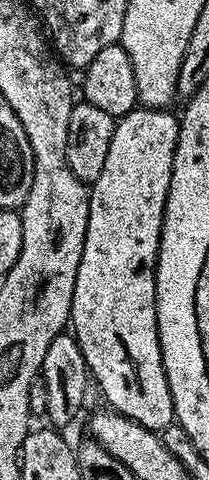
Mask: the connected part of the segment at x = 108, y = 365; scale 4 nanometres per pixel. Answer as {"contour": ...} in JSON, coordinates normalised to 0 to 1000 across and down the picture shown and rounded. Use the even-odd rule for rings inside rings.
{"contour":[[[660,221],[651,227],[617,231],[589,242],[574,242],[550,254],[550,277],[531,285],[531,310],[512,310],[512,338],[493,344],[493,360],[474,360],[474,369],[426,390],[426,450],[416,452],[416,485],[397,502],[397,535],[378,544],[378,569],[359,569],[359,610],[349,613],[349,633],[340,635],[340,696],[368,708],[378,727],[407,746],[407,758],[426,763],[426,779],[440,796],[483,813],[483,823],[507,831],[517,846],[536,850],[565,865],[603,865],[627,877],[646,877],[665,885],[684,885],[708,898],[766,900],[799,894],[833,881],[828,869],[828,838],[818,835],[818,802],[799,802],[799,777],[780,769],[780,735],[761,719],[761,694],[751,692],[751,521],[770,508],[770,471],[780,469],[780,452],[789,450],[789,421],[799,419],[799,402],[818,394],[818,360],[828,358],[828,338],[837,335],[837,302],[856,294],[856,269],[866,258],[842,238],[823,240],[823,229],[756,227],[742,223]]]}

